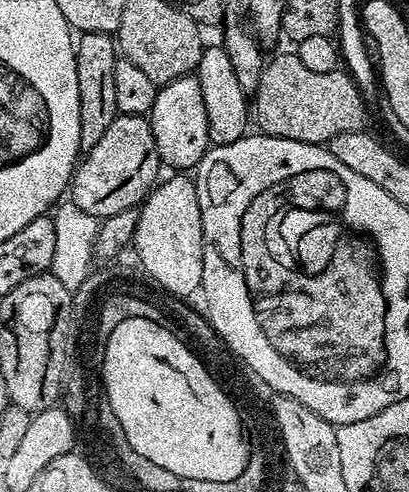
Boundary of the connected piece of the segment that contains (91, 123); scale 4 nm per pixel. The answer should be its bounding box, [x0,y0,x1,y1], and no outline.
[75,32,120,153]

